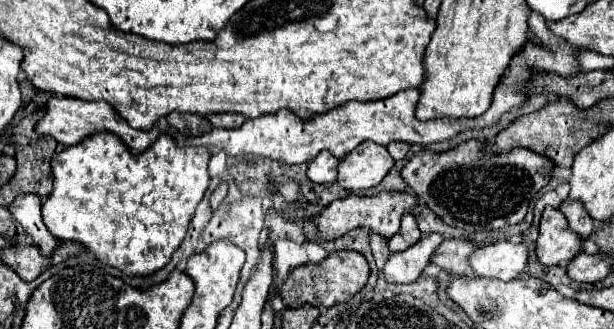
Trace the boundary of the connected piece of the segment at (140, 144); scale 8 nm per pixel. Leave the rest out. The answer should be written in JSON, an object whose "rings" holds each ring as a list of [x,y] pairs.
{"rings":[[[53,95],[47,103],[47,111],[43,115],[43,119],[37,123],[37,131],[43,135],[51,135],[55,137],[59,143],[67,145],[75,145],[81,143],[85,137],[107,131],[107,133],[115,133],[123,143],[127,143],[127,147],[131,147],[131,153],[143,153],[145,149],[149,149],[157,137],[161,133],[165,133],[159,127],[153,127],[151,131],[141,131],[141,129],[133,129],[129,127],[129,123],[107,103],[107,101],[81,101],[81,99],[71,99],[71,97],[61,97],[61,95]]]}

